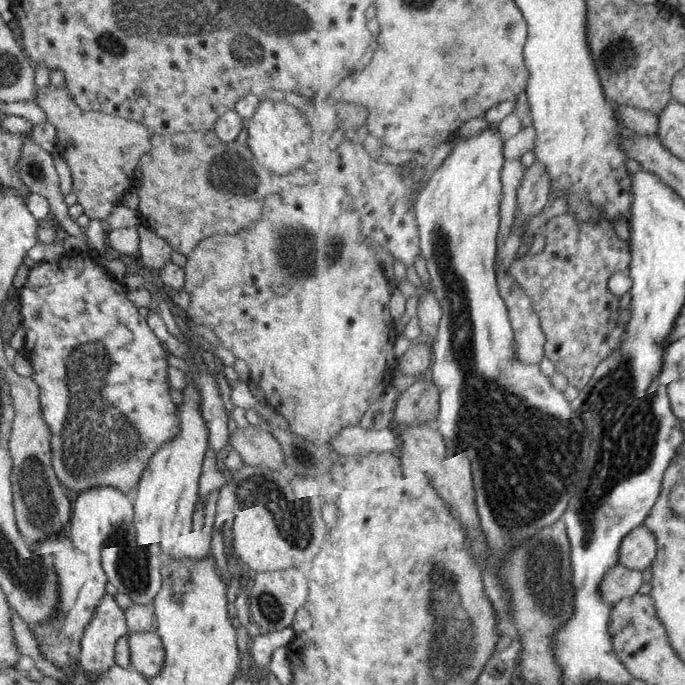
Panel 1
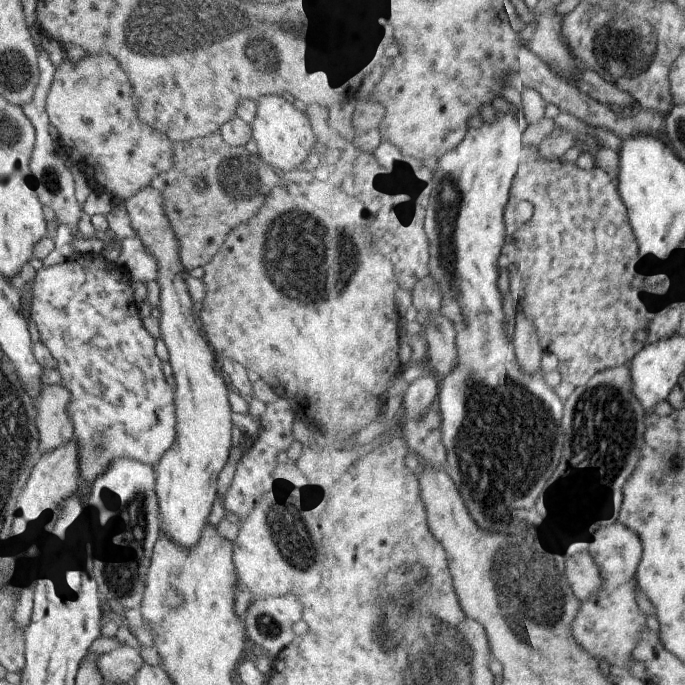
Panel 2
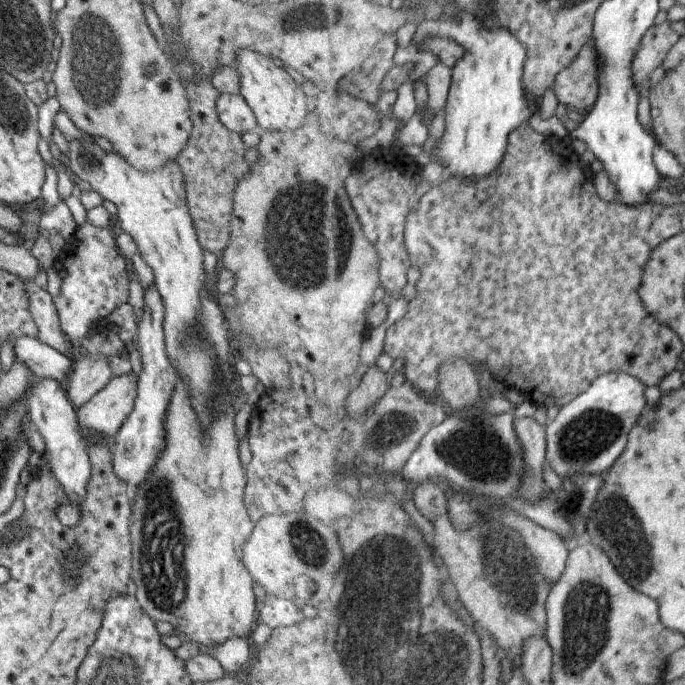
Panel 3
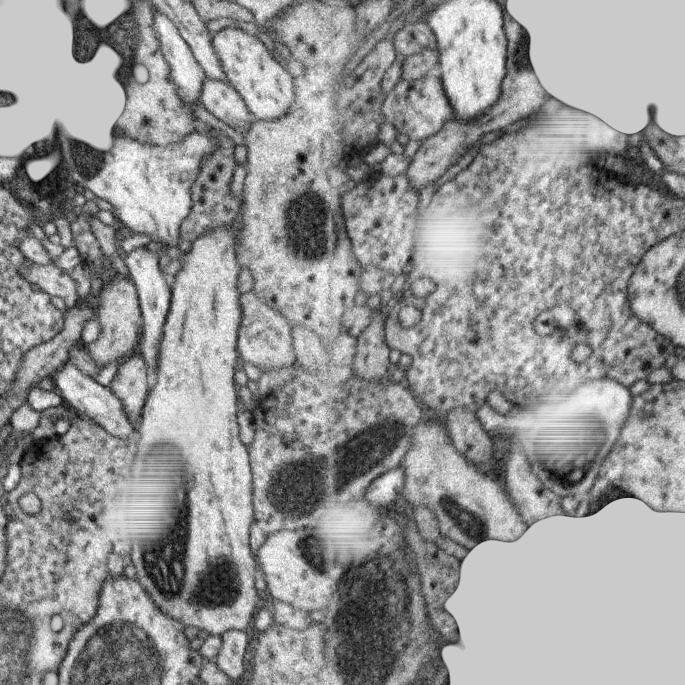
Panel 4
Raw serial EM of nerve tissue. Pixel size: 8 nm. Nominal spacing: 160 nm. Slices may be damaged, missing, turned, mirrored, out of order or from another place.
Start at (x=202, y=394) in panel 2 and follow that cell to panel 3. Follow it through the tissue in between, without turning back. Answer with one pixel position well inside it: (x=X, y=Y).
(x=150, y=206)

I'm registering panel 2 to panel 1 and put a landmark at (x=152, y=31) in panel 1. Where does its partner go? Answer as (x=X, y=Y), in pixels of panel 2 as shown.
(x=163, y=41)

